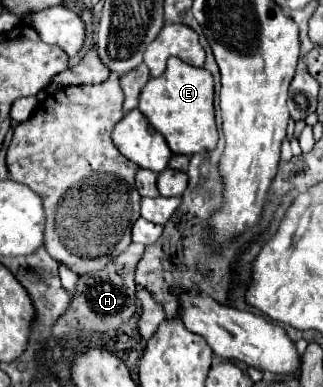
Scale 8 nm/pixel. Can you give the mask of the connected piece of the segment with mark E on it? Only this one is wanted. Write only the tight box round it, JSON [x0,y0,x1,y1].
[139,57,217,155]

